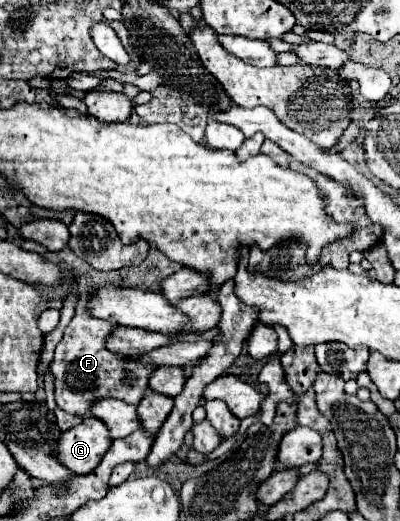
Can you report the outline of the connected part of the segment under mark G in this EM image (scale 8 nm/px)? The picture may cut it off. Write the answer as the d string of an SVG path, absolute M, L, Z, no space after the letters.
M85 417L85 421L57 439L55 457L63 467L75 475L87 475L93 471L111 445L109 431L95 417Z

